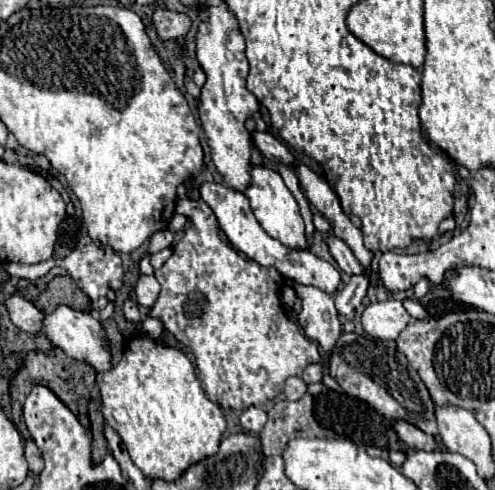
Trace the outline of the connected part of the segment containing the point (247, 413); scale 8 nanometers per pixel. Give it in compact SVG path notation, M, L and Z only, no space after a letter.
M250 406L242 412L240 416L240 424L246 432L252 432L252 434L258 434L262 430L262 426L266 424L266 412L258 406Z

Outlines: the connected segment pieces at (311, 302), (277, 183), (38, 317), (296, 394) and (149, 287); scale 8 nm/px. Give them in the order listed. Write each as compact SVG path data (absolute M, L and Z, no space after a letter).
M286 280L294 288L296 298L302 302L298 322L304 334L314 340L322 350L330 352L342 332L342 324L334 310L334 298L316 286L304 286L294 280Z
M250 166L250 186L244 190L246 198L250 200L250 206L254 210L254 216L258 218L258 222L262 224L262 228L276 240L280 240L282 244L290 246L290 248L306 248L306 232L304 232L304 220L300 216L298 204L294 200L294 196L290 194L290 190L286 188L282 176L268 168L268 166Z
M12 294L6 300L8 312L10 312L10 320L26 334L30 336L40 336L44 334L42 330L42 320L44 320L44 312L40 312L32 302L28 302L24 296L20 294Z
M298 376L288 378L288 380L286 380L284 394L286 394L288 400L298 400L298 398L302 398L302 396L306 394L306 384L304 384L304 380L298 378Z
M140 276L136 284L136 300L140 306L150 308L160 294L160 284L154 276Z

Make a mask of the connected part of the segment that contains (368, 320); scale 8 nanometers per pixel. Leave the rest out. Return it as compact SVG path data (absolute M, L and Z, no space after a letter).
M388 298L382 302L372 302L362 312L362 326L372 338L396 340L406 324L412 321L400 300Z

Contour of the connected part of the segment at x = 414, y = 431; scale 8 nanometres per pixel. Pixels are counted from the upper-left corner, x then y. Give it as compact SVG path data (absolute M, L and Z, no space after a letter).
M392 420L392 426L398 432L400 440L406 442L410 448L414 448L414 450L434 450L434 446L436 446L434 436L422 432L414 424L410 424L406 420Z

